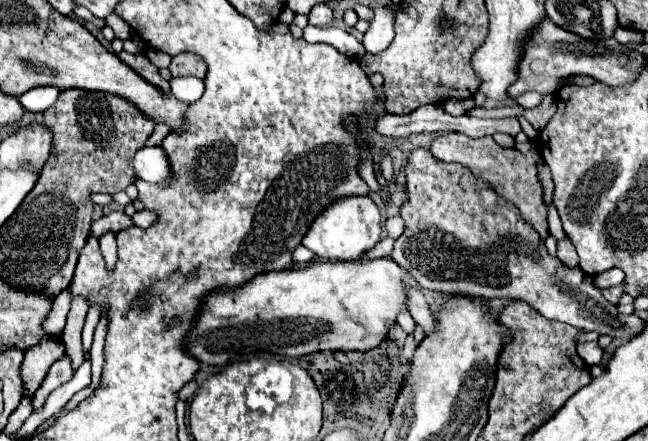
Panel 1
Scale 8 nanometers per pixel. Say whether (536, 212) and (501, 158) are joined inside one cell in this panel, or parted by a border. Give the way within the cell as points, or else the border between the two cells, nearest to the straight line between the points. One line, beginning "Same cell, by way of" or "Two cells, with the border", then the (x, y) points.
Same cell, by way of (530, 208), (514, 196)

